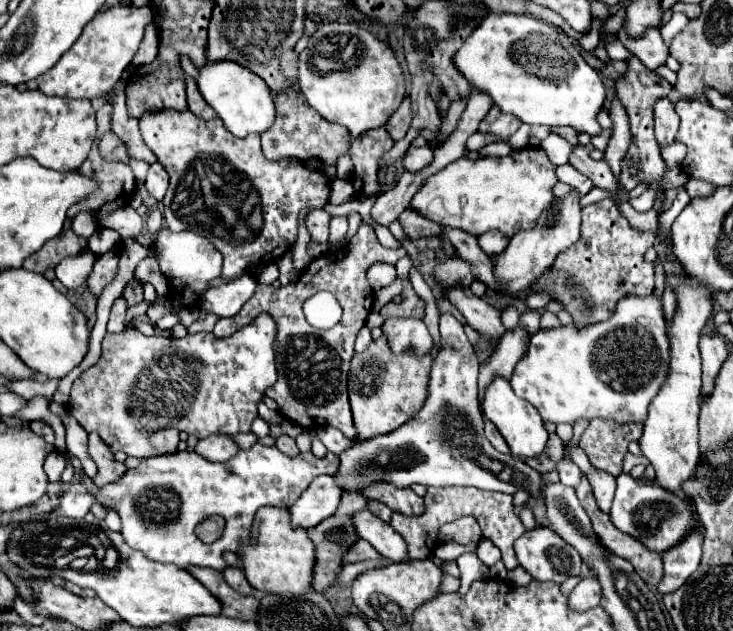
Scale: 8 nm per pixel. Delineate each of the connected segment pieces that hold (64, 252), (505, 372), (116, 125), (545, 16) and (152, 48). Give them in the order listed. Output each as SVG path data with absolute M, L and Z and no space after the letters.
M64 231L64 233L56 235L54 239L50 239L40 251L30 255L22 267L32 273L44 273L50 267L56 267L60 263L60 259L66 259L70 255L80 253L84 249L84 245L86 245L84 237L78 237L76 233Z
M520 325L514 331L506 331L504 339L496 345L492 357L488 357L484 363L480 363L480 395L484 393L484 387L496 377L502 375L510 379L516 363L522 359L526 351L526 341L530 339L528 331L520 329Z
M124 87L120 91L110 89L108 95L112 95L112 131L124 141L128 153L134 159L154 163L156 155L146 147L146 143L140 135L138 121L128 117L128 113L126 113L126 89Z
M528 1L528 7L524 7L524 13L530 13L530 15L542 19L542 21L554 23L556 27L560 27L560 29L562 29L568 37L572 37L572 39L580 39L580 37L582 37L582 35L576 35L576 31L574 31L572 27L568 27L568 23L566 23L558 13L554 13L552 9L546 9L546 7L542 7L542 5L536 5L534 1Z
M148 25L148 31L144 35L144 41L140 43L138 53L132 59L132 65L134 67L148 65L148 63L152 63L156 59L156 55L158 55L158 33L156 33L154 25Z

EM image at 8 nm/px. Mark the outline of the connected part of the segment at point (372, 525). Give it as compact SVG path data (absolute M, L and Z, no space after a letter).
M360 511L354 515L358 535L366 539L382 557L388 557L394 563L410 563L406 541L380 517L370 511Z

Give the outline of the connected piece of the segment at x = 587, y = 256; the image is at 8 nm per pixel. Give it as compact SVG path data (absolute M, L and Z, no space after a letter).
M612 199L588 207L590 215L582 215L582 237L562 251L530 287L532 293L548 293L554 301L560 301L576 327L606 321L622 297L644 297L654 289L654 265L644 261L644 253L654 245L656 233L634 229Z

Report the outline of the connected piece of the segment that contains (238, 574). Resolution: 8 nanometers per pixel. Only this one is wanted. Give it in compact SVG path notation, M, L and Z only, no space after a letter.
M228 567L228 571L224 571L224 579L228 585L232 585L236 591L240 593L254 593L254 589L250 587L250 583L246 581L244 577L244 571L242 569L236 569L236 567Z

